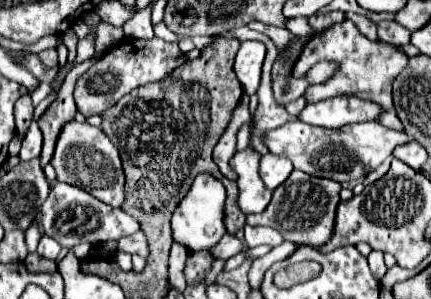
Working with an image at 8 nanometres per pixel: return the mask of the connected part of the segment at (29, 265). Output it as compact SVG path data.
M30 253L30 255L27 255L24 264L28 271L32 273L38 273L38 271L56 271L56 263L40 257L38 253Z

